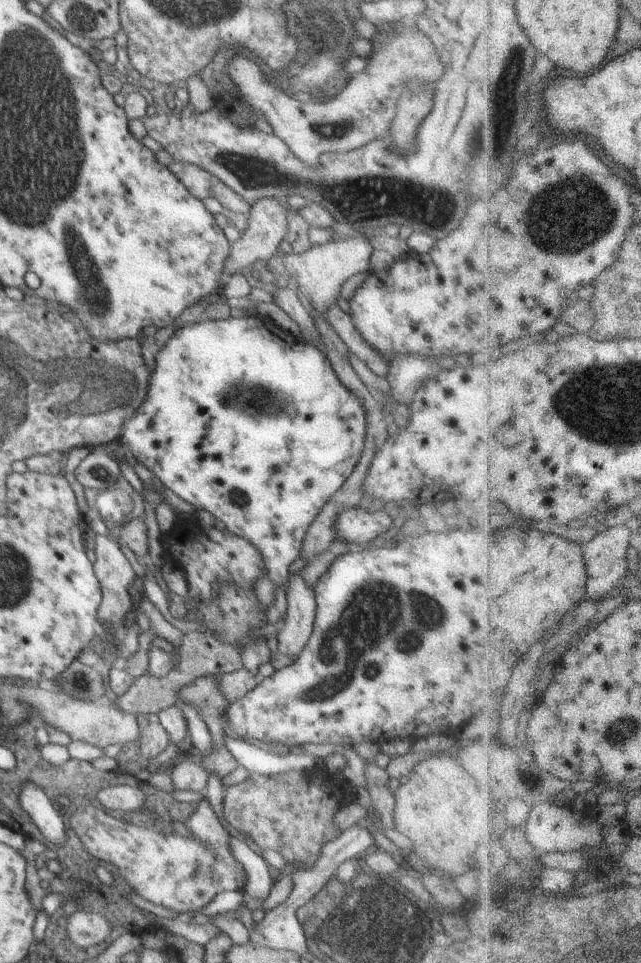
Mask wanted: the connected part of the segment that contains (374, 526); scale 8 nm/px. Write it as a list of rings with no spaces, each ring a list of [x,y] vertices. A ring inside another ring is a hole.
[[[358,505],[338,514],[333,529],[336,538],[340,538],[352,548],[355,545],[370,544],[374,538],[394,526],[392,521],[392,517],[385,510],[368,512]]]

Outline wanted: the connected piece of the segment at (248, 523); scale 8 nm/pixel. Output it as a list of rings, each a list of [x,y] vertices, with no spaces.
[[[244,315],[241,318],[207,320],[200,323],[184,324],[176,329],[165,348],[156,356],[156,369],[150,380],[145,402],[137,413],[124,423],[120,442],[125,443],[124,452],[132,463],[141,462],[150,469],[169,488],[195,506],[198,510],[208,510],[216,519],[226,525],[228,531],[249,540],[262,553],[267,566],[267,577],[276,587],[287,592],[289,587],[288,566],[299,557],[302,541],[308,527],[314,522],[322,507],[330,503],[334,494],[346,482],[358,466],[363,455],[367,433],[367,418],[362,402],[340,382],[330,365],[326,354],[315,345],[295,338],[283,331],[266,316]]]

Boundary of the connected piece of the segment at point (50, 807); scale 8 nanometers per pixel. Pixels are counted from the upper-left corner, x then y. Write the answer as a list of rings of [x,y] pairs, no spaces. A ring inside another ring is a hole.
[[[26,781],[19,790],[19,806],[36,825],[42,838],[50,846],[64,846],[67,840],[62,813],[54,806],[46,791],[32,781]]]

